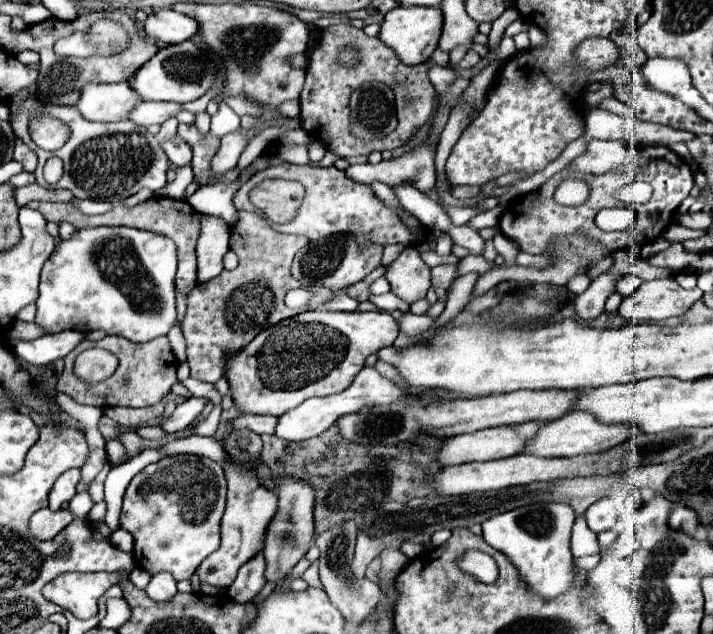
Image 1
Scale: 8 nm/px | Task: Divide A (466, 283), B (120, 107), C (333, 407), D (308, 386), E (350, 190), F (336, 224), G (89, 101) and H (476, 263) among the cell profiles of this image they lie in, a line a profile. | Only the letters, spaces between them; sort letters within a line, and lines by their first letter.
A
B G
C
D
E F
H

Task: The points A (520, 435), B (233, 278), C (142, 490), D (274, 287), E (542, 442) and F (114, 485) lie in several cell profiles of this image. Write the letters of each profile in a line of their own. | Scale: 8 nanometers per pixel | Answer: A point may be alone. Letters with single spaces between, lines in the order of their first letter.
A
B D
C
E
F

